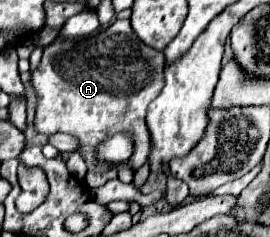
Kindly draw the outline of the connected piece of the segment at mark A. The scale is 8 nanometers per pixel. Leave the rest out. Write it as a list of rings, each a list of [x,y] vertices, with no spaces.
[[[115,20],[107,30],[87,38],[55,40],[45,46],[39,68],[33,72],[37,94],[35,130],[41,134],[65,132],[75,136],[79,152],[91,172],[107,172],[115,166],[97,158],[97,146],[113,134],[127,132],[133,138],[129,166],[137,172],[149,156],[149,134],[143,122],[149,102],[163,88],[163,54],[139,42],[129,20]]]

